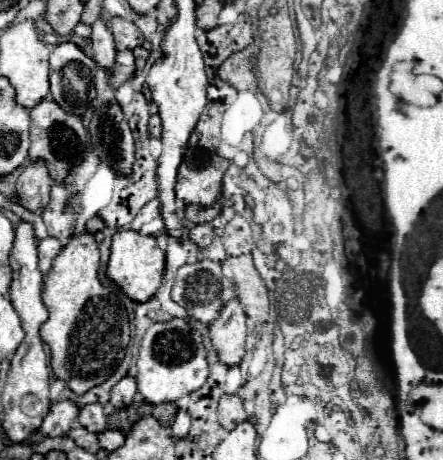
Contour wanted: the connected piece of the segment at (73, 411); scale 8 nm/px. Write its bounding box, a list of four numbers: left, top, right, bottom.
[40,401,80,437]

